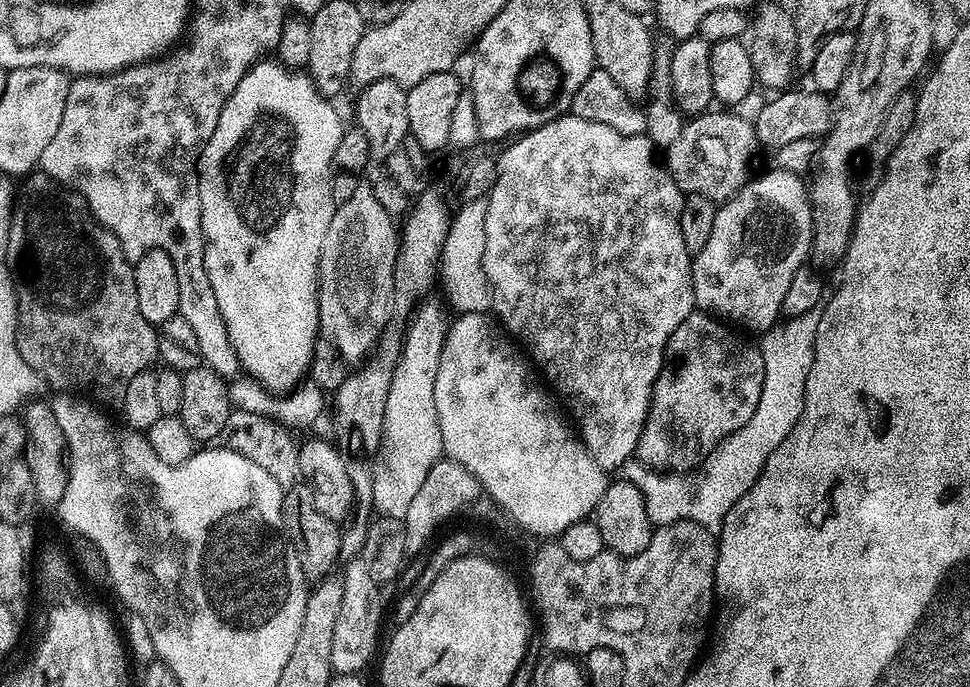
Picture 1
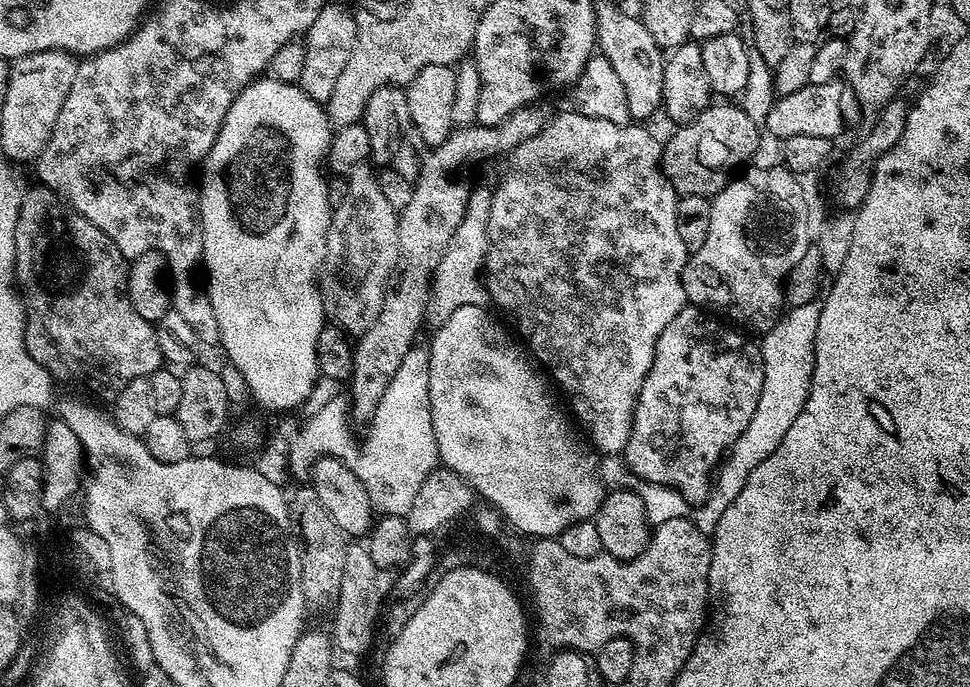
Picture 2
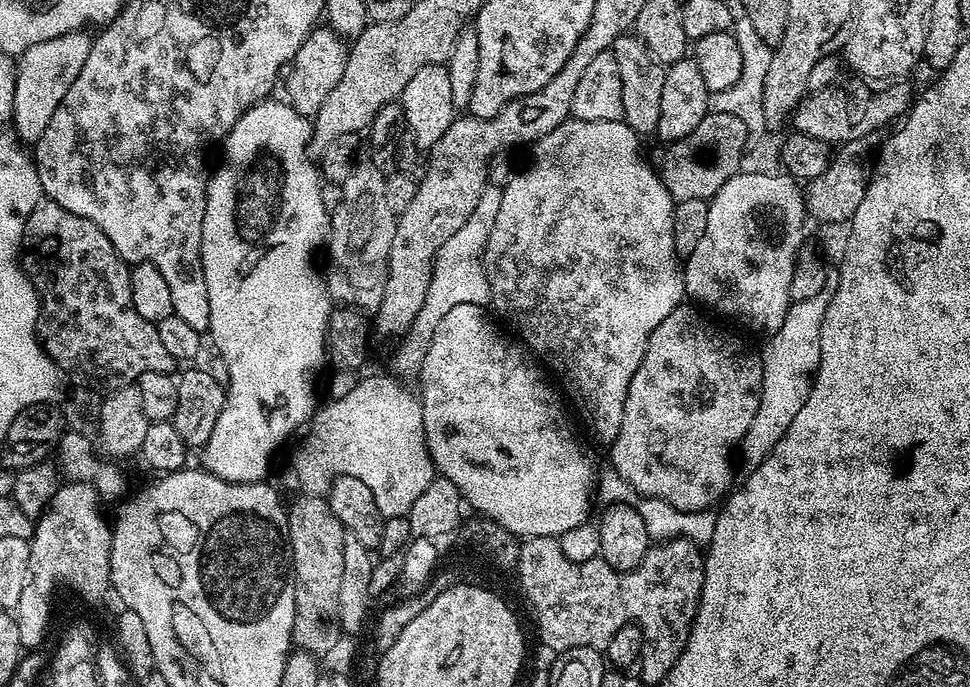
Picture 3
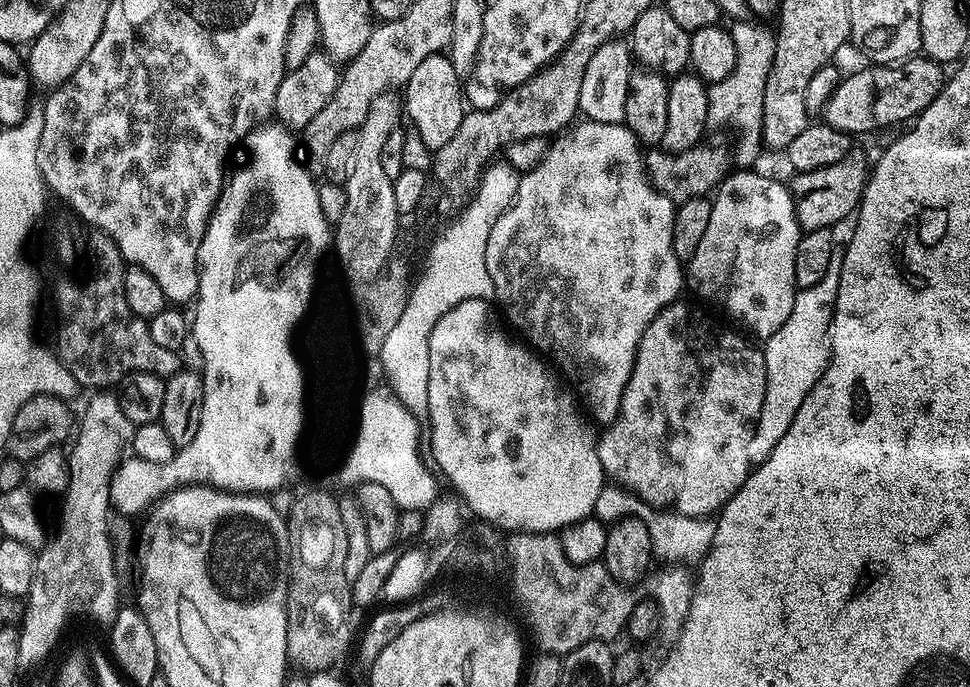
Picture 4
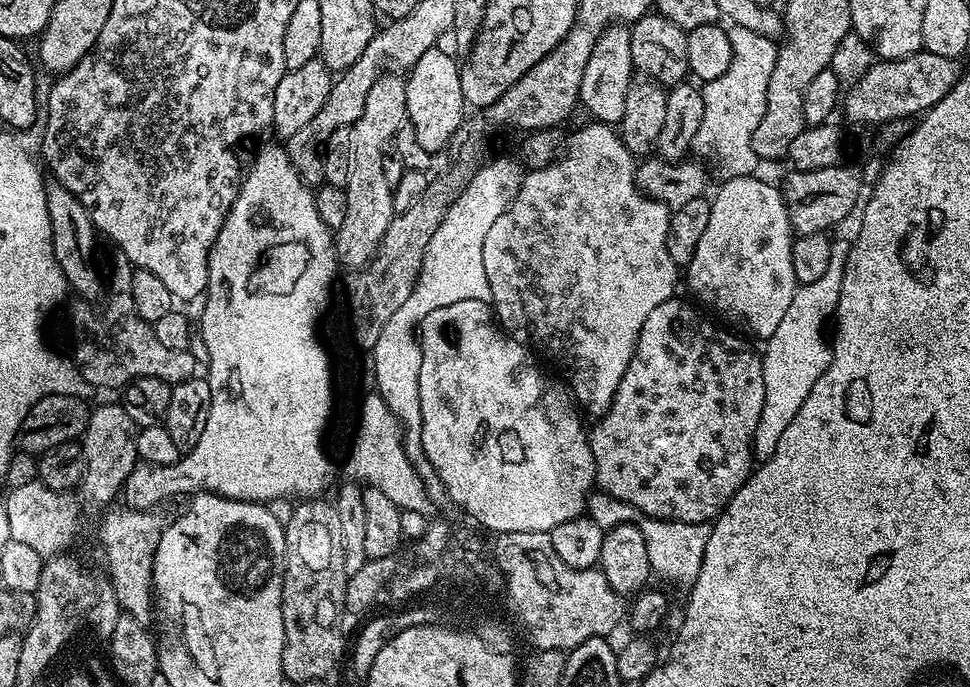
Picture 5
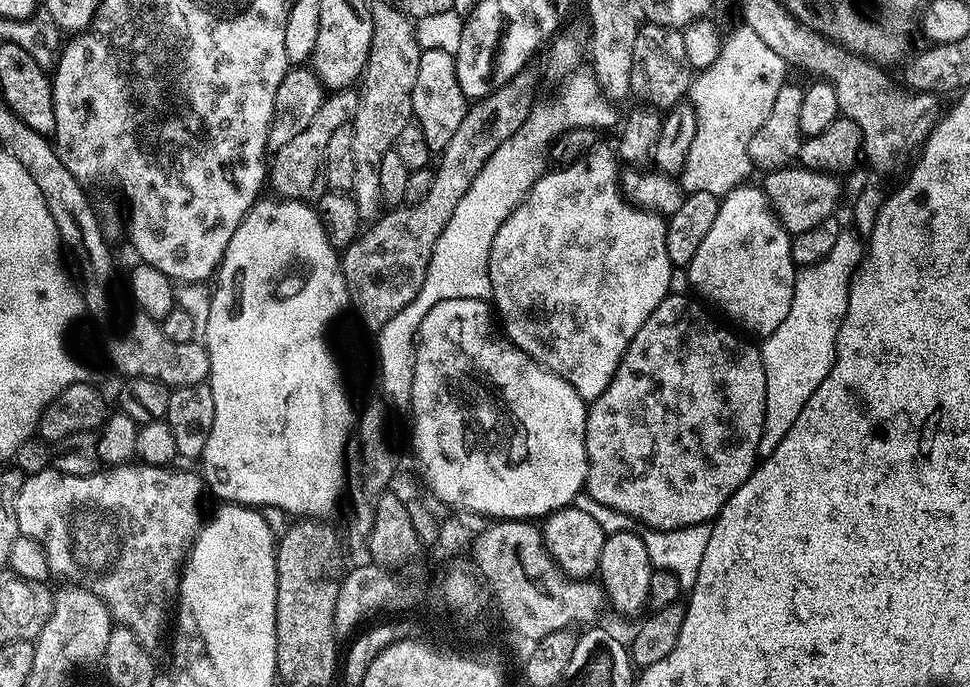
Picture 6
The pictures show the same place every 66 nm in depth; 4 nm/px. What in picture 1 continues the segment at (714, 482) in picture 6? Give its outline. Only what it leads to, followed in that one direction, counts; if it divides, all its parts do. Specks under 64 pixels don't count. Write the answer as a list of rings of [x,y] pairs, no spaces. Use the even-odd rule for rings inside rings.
[[[693,310],[686,322],[670,334],[666,363],[652,387],[652,405],[638,438],[635,459],[669,474],[688,474],[699,469],[727,436],[750,422],[754,410],[758,410],[758,398],[762,398],[764,359],[755,343],[739,335],[743,336],[715,315],[699,310]]]

